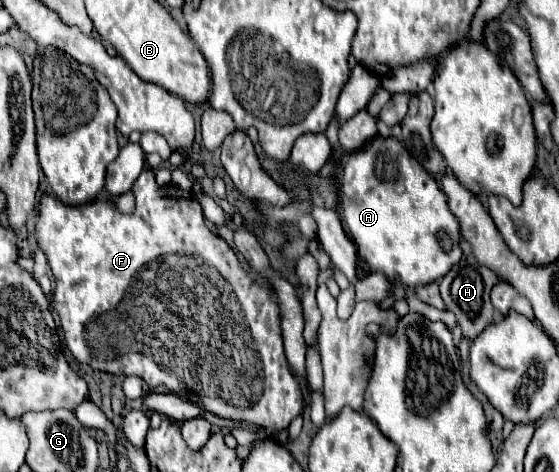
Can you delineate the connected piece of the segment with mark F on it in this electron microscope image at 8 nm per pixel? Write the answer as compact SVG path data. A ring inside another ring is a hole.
M150 168L142 170L131 191L135 197L135 210L128 216L118 212L110 202L92 202L90 208L72 208L72 206L58 202L58 198L54 198L54 194L50 194L50 192L42 194L42 198L40 198L40 212L38 212L38 222L36 222L38 248L46 254L48 264L50 264L54 278L56 278L54 310L60 316L66 344L68 344L72 356L78 362L92 366L94 370L102 370L102 372L110 372L110 374L124 374L124 376L136 374L150 388L162 384L170 392L184 396L188 400L198 398L198 404L206 412L212 412L220 418L256 424L256 426L262 426L264 430L274 432L274 434L288 428L292 418L300 416L300 412L304 408L304 394L302 394L302 388L300 388L298 380L294 378L294 374L290 372L290 366L286 362L284 344L282 344L282 328L280 328L282 314L280 314L276 292L272 288L262 288L260 284L256 284L242 270L232 248L218 234L208 230L208 226L204 224L202 208L194 198L194 192L186 192L172 182L166 186L158 186Z

